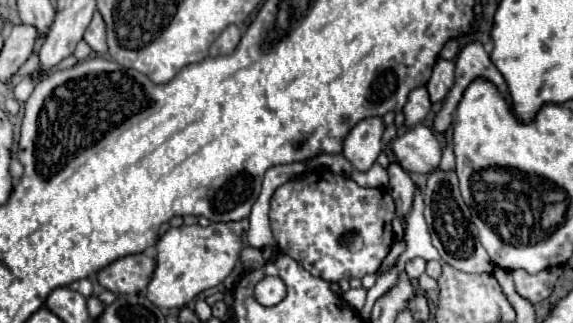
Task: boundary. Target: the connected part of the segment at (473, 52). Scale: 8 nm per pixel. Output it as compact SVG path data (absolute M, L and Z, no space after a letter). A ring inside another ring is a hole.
M469 42L461 48L455 62L455 76L461 76L461 96L465 88L479 76L491 80L493 84L505 84L503 74L495 68L481 42Z

